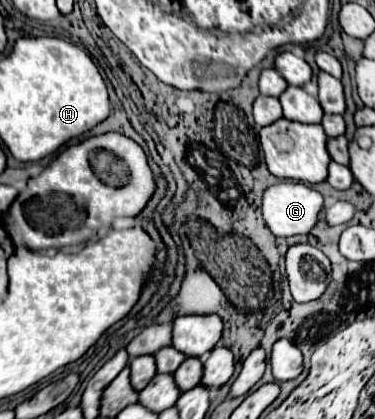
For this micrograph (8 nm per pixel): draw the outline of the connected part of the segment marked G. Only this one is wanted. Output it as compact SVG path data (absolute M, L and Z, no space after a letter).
M281 182L267 188L267 192L263 194L263 220L275 236L287 238L297 234L309 234L319 222L319 214L323 212L323 206L325 200L315 188L305 186L301 182Z

